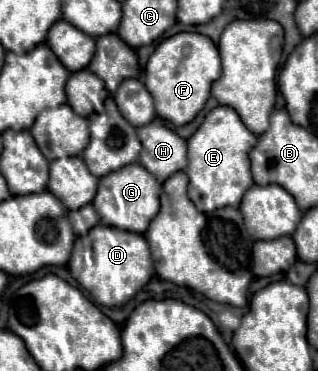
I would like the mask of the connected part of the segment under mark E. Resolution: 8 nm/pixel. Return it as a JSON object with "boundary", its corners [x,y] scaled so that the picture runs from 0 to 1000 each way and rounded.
{"boundary":[[[682,283],[645,310],[626,348],[588,375],[594,445],[582,466],[594,472],[594,536],[638,574],[664,574],[689,558],[752,558],[752,536],[796,499],[783,407],[808,385],[808,369],[770,342],[739,294]]]}

